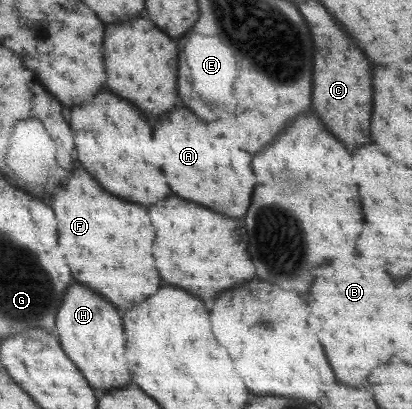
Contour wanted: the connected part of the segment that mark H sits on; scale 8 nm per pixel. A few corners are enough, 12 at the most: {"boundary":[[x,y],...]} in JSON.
{"boundary":[[71,285],[55,317],[63,353],[97,391],[131,381],[119,313]]}

